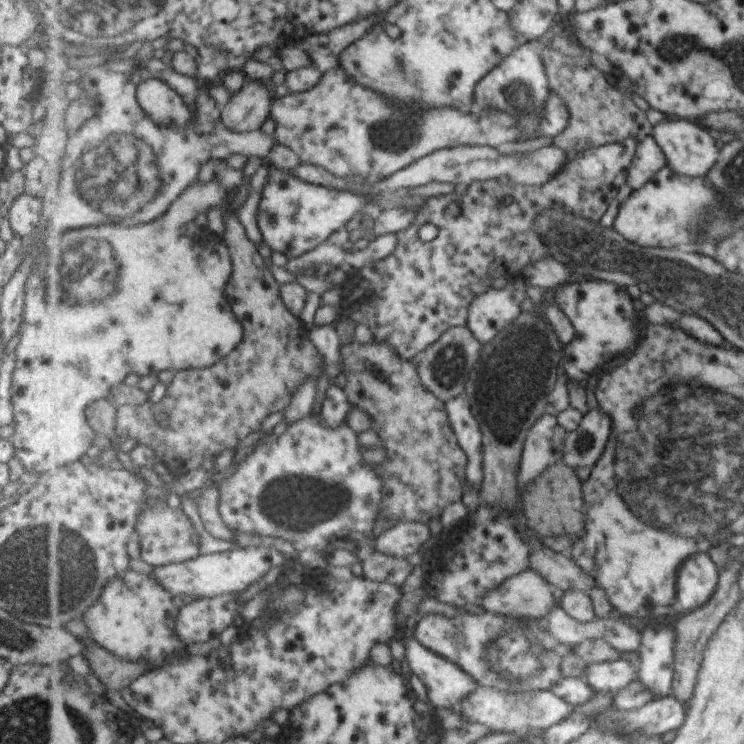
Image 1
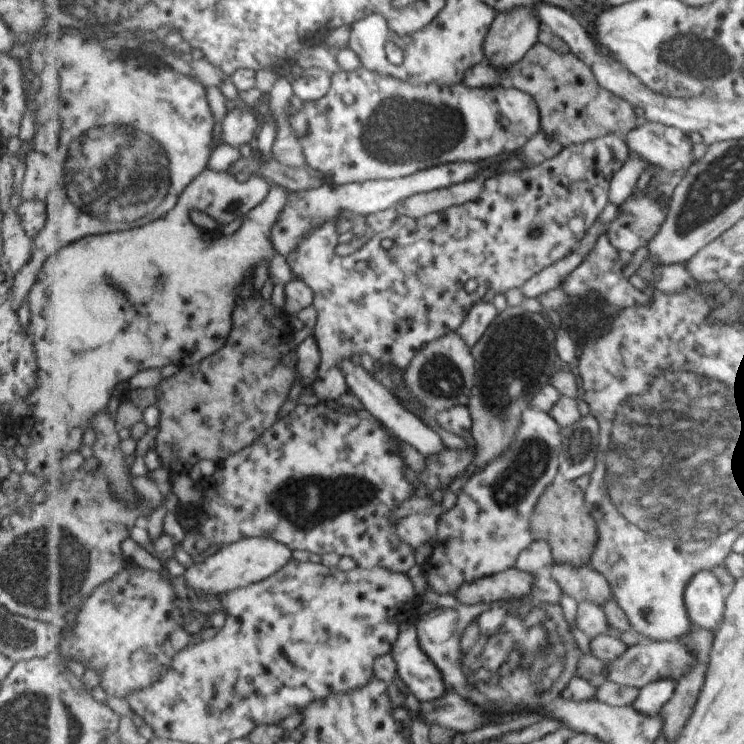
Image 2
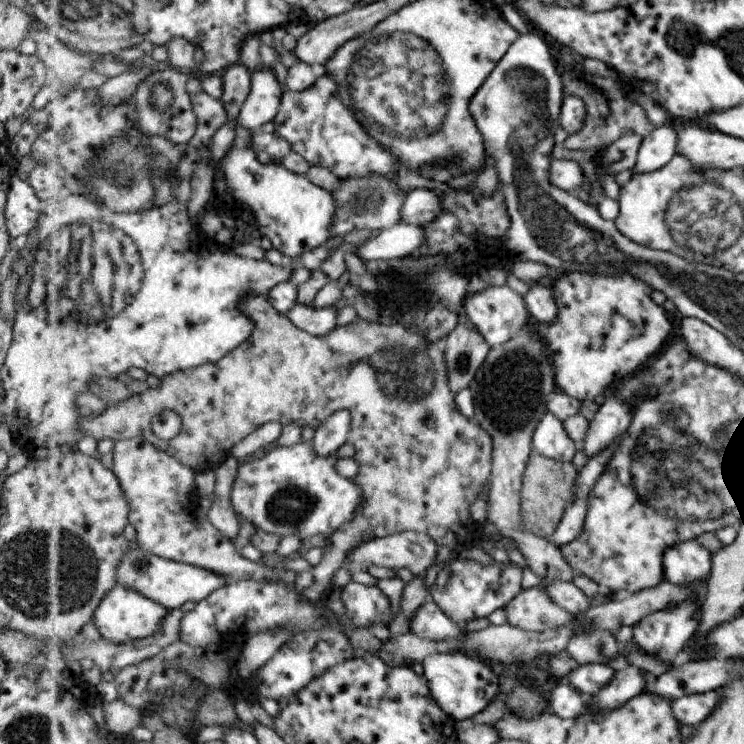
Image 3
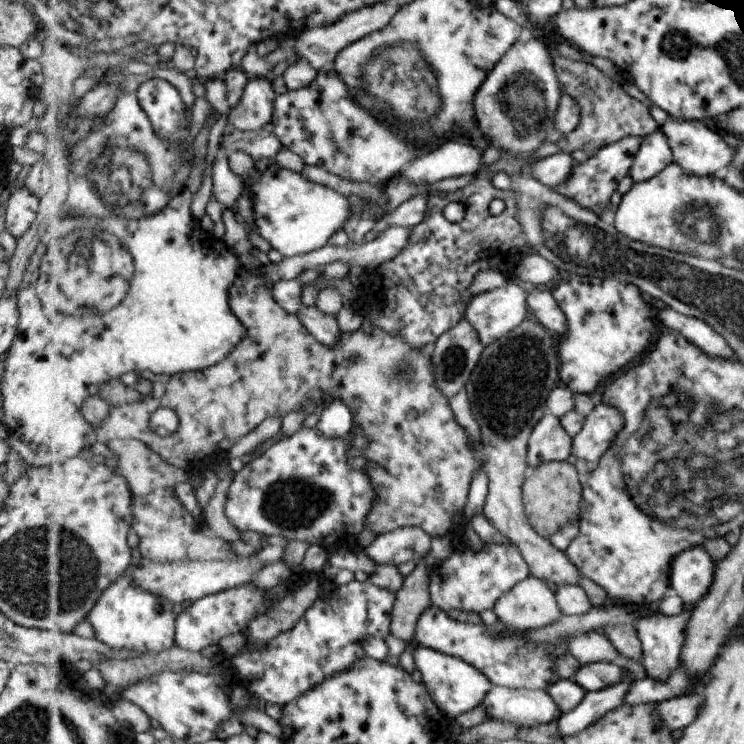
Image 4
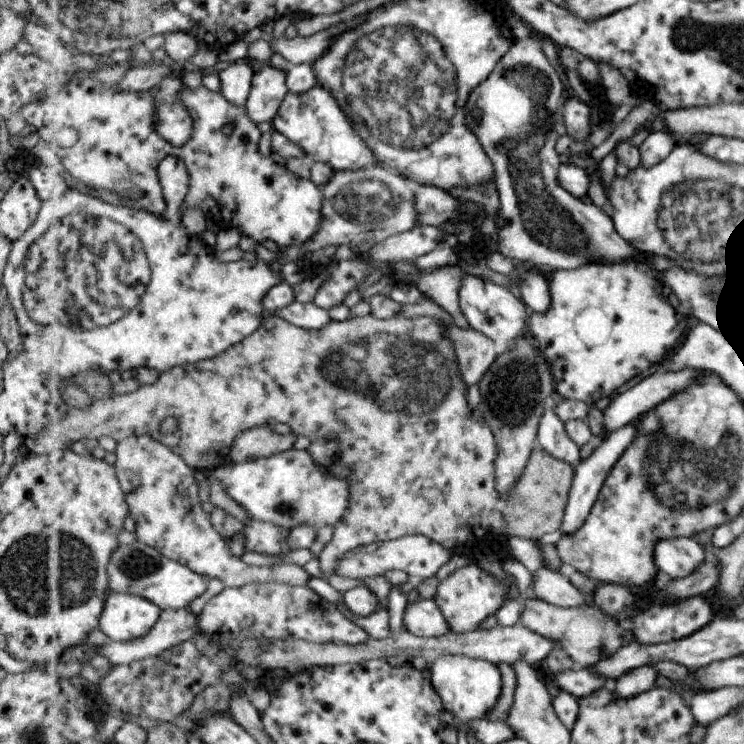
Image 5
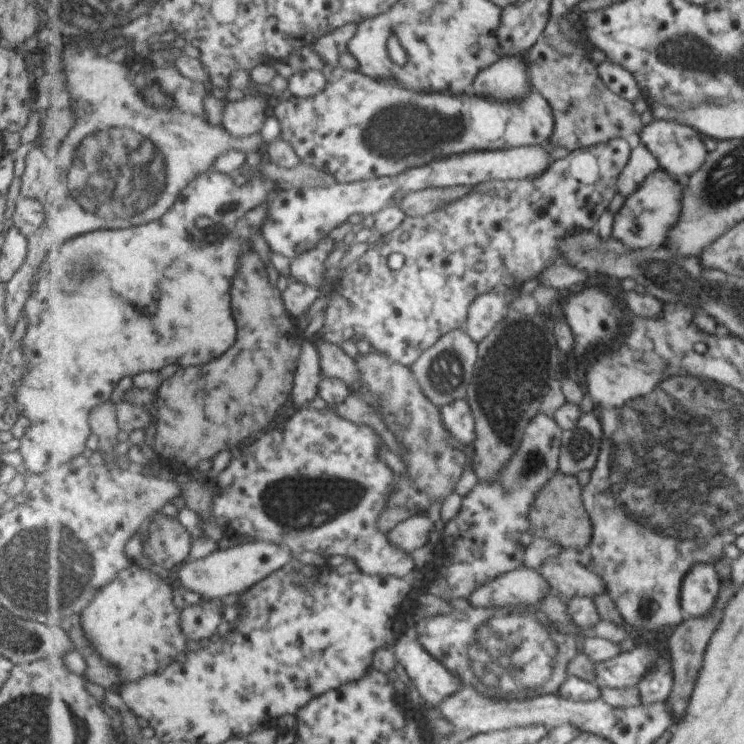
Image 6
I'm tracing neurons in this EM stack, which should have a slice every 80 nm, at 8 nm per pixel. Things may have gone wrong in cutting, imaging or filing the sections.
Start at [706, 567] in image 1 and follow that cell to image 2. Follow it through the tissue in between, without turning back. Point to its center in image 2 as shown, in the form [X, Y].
[703, 597]

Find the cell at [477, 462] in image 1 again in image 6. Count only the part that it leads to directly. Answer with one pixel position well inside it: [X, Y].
[458, 416]

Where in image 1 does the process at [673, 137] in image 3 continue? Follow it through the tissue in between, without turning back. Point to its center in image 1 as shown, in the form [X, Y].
[651, 159]

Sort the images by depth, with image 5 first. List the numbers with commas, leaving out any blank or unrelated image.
5, 3, 4, 1, 6, 2

